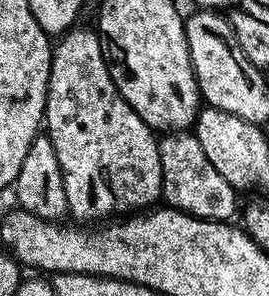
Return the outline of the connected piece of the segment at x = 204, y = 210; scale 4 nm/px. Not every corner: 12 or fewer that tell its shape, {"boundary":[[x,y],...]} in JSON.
{"boundary":[[190,132],[158,138],[161,201],[230,222],[239,195]]}

